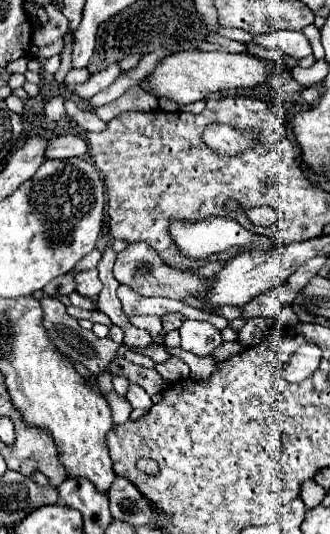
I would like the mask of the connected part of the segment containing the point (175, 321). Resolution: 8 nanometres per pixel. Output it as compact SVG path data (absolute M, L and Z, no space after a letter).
M170 313L161 318L164 326L160 333L162 338L164 338L169 331L179 329L182 323L186 320L186 317L181 313Z

